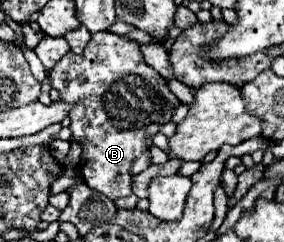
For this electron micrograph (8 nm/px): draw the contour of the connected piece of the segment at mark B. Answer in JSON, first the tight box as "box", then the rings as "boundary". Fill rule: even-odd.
{"box":[50,31,180,199],"boundary":[[[104,31],[100,35],[92,35],[92,43],[88,43],[88,51],[82,55],[66,53],[64,59],[52,69],[50,73],[52,89],[60,93],[60,99],[74,103],[72,115],[70,115],[70,129],[72,129],[72,141],[82,143],[82,161],[80,171],[88,187],[94,191],[114,199],[128,197],[132,193],[132,179],[134,175],[142,173],[150,167],[150,147],[152,137],[160,131],[160,127],[168,121],[172,121],[172,113],[180,105],[178,97],[168,89],[168,83],[164,77],[160,77],[142,57],[140,43]]]}

